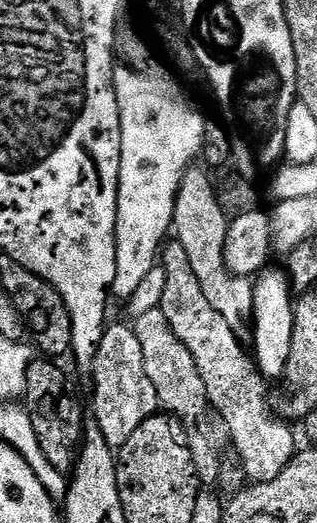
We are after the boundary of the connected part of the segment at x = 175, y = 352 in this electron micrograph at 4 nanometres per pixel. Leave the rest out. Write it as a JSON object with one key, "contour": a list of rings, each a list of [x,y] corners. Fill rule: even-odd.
{"contour":[[[162,308],[148,310],[147,313],[134,317],[133,327],[137,334],[137,342],[141,342],[141,358],[145,358],[145,374],[149,374],[149,382],[153,382],[153,390],[157,390],[160,409],[174,418],[180,425],[187,427],[185,443],[191,450],[195,475],[200,485],[215,486],[219,480],[219,456],[211,445],[211,440],[198,428],[198,424],[209,416],[209,401],[205,382],[201,382],[201,370],[197,370],[197,362],[193,362],[193,354],[185,350],[185,346],[173,334],[173,326],[169,326],[169,318],[165,318]]]}

